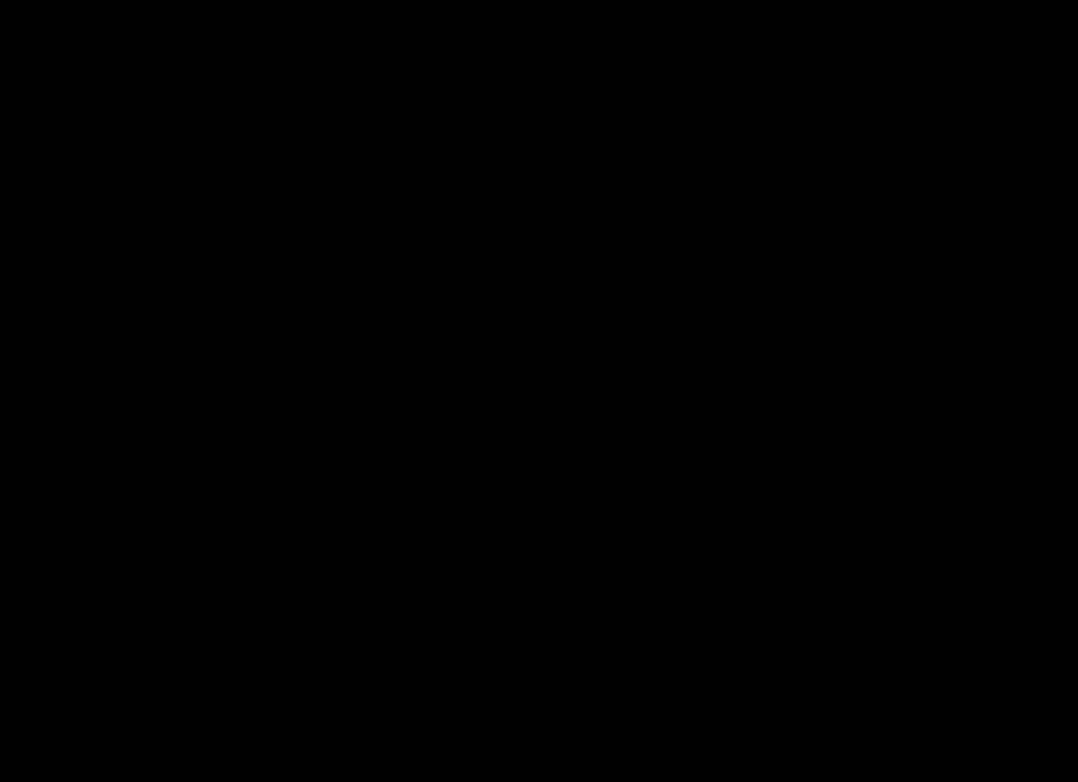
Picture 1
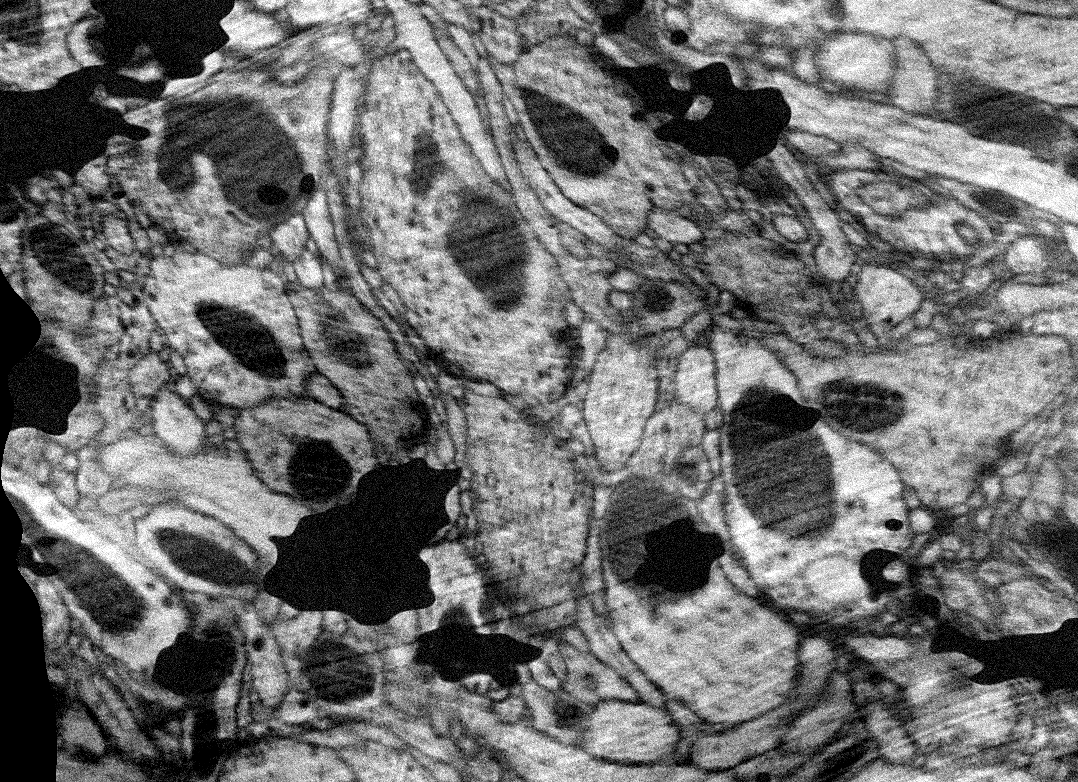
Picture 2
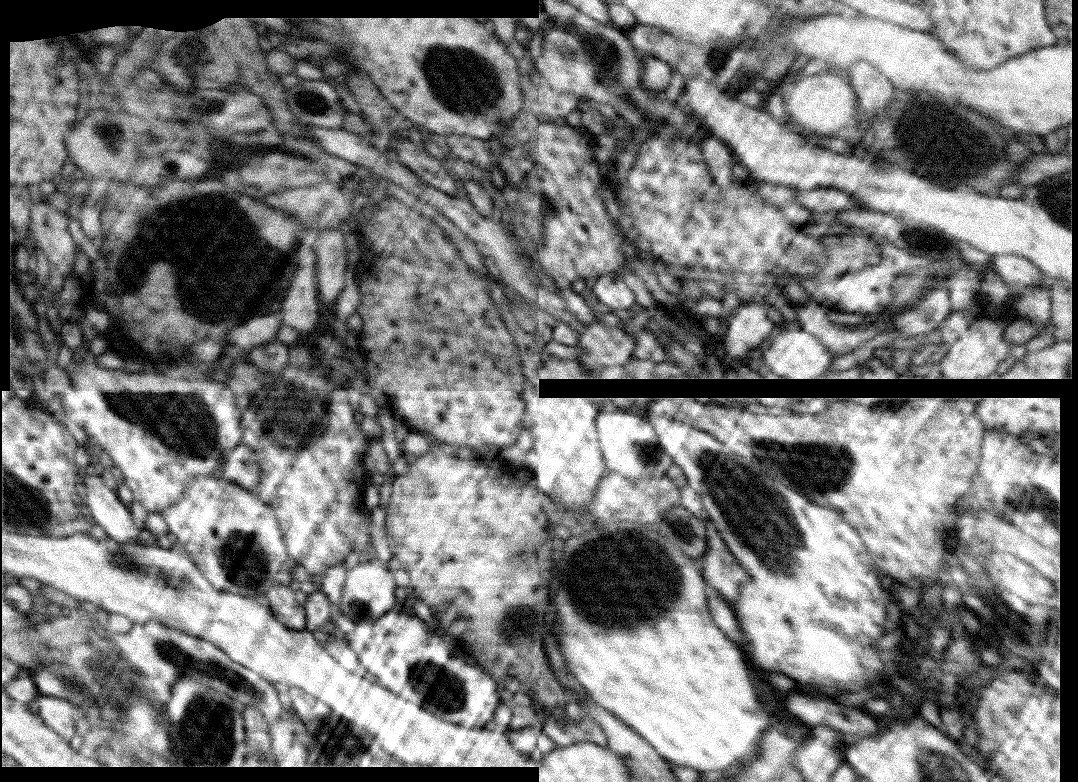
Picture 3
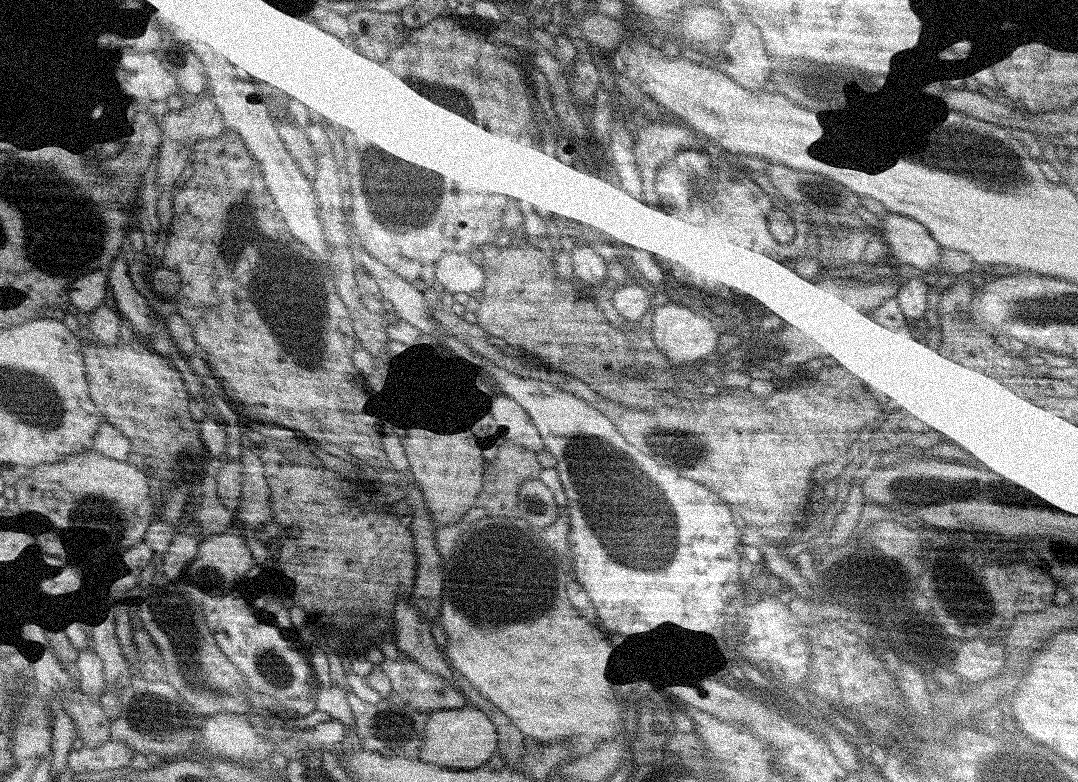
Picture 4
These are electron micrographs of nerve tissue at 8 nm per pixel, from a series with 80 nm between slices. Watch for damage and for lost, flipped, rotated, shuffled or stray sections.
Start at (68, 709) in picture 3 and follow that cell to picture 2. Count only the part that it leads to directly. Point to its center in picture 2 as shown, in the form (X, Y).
(56, 628)

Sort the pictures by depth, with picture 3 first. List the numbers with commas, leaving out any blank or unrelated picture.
3, 2, 4

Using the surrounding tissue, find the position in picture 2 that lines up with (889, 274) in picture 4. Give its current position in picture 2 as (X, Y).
(1076, 282)

